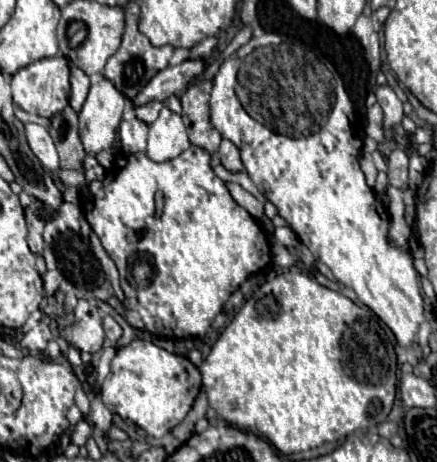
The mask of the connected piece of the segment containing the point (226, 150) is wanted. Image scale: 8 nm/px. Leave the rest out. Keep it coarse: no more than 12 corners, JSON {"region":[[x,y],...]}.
{"region":[[222,140],[218,158],[230,172],[242,172],[238,148]]}

